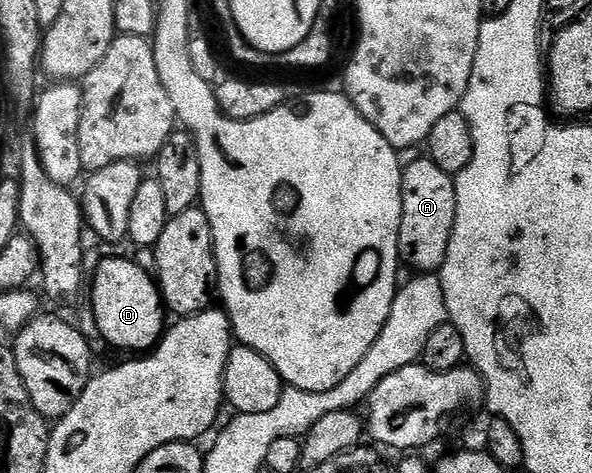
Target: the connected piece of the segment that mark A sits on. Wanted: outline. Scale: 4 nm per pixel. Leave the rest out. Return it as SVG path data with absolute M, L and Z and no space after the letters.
M427 155L403 168L400 256L403 264L421 274L435 274L446 259L456 214L456 183L453 174L442 171Z

